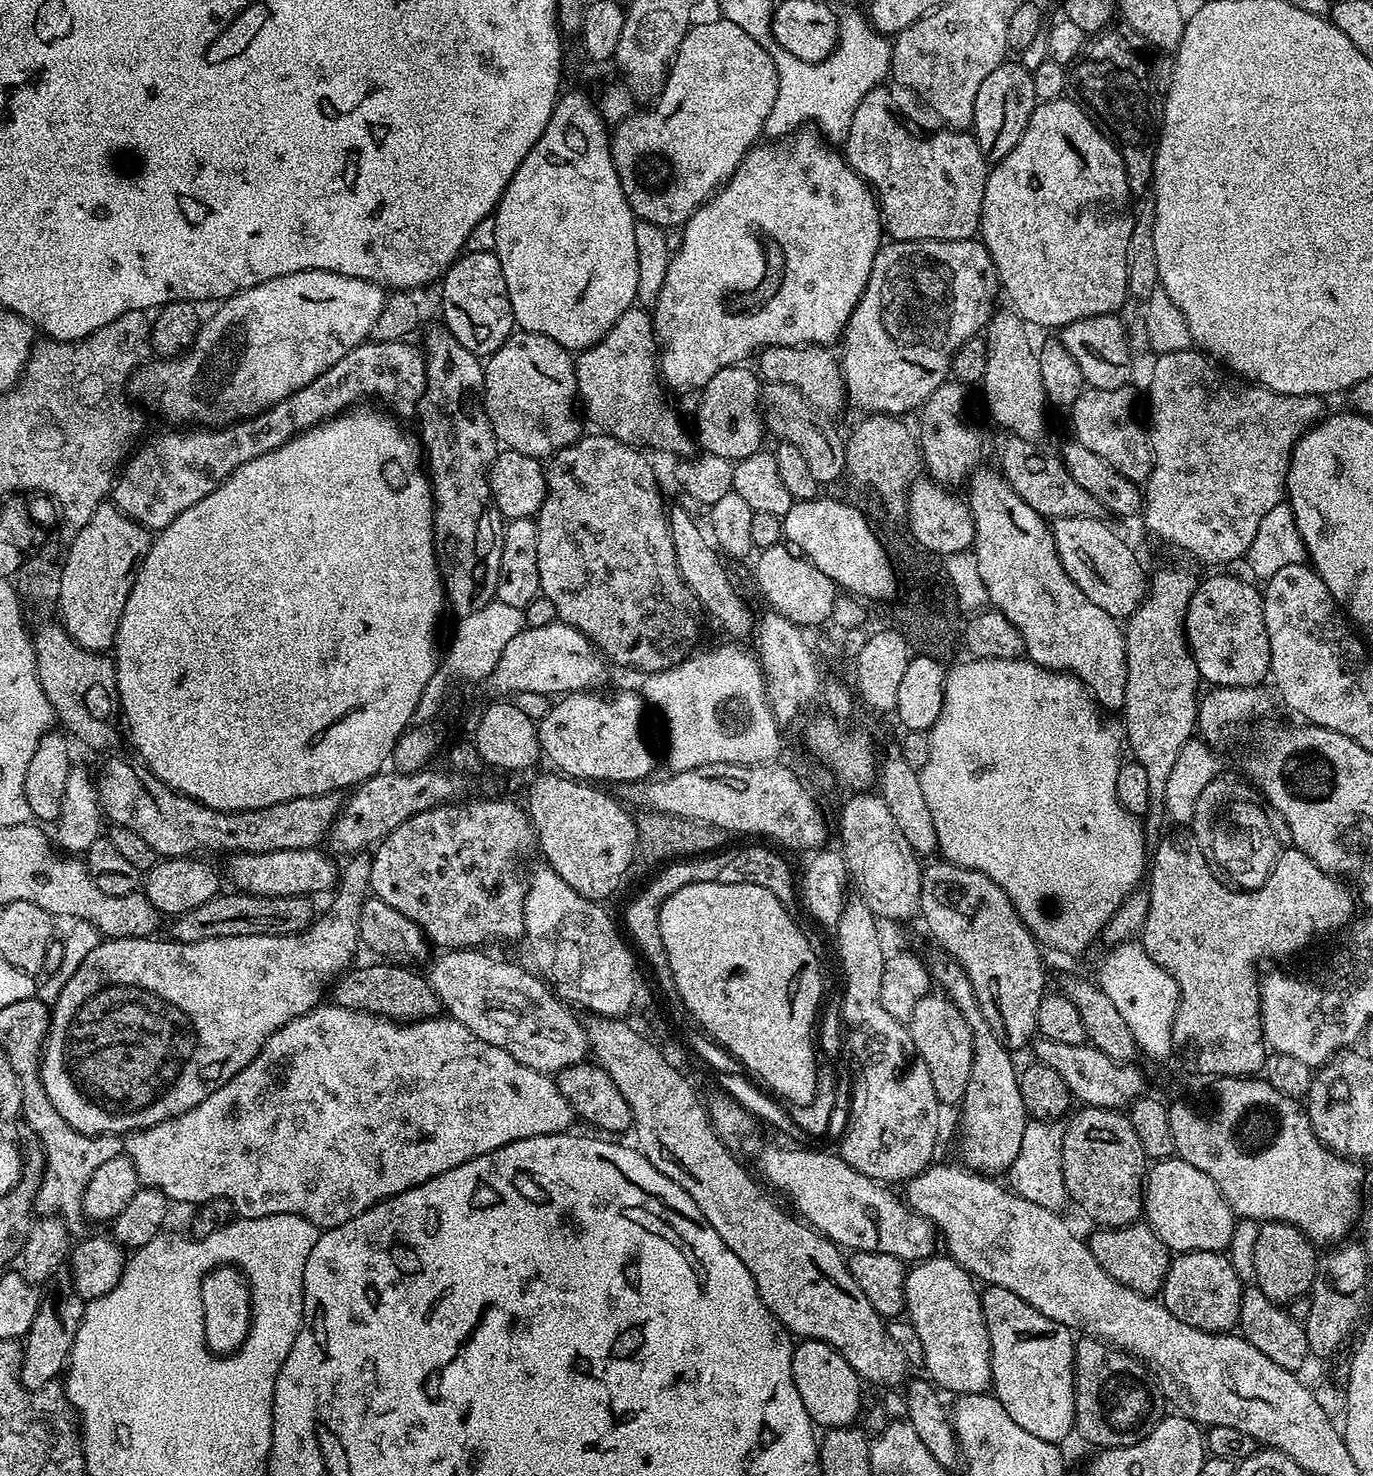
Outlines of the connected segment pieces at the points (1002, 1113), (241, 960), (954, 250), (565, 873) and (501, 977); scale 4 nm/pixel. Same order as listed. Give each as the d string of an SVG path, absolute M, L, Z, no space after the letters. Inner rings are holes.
M943 958L931 965L932 979L939 991L952 1000L966 1018L966 1026L972 1028L972 1069L970 1082L966 1082L966 1094L958 1105L960 1111L960 1156L967 1167L981 1174L1007 1173L1018 1158L1022 1148L1023 1134L1030 1119L1030 1113L1022 1102L1018 1067L1012 1061L1013 1053L992 1033L982 1010L978 1006L978 998L974 994L974 986L970 986L970 978L966 978L966 970L951 958Z
M365 850L349 855L348 860L338 872L338 887L335 889L334 895L331 897L332 905L322 911L312 921L312 925L303 934L291 936L246 936L246 937L212 937L206 938L205 941L194 942L193 944L181 944L177 940L165 938L165 940L156 940L157 938L145 938L143 936L123 936L120 940L111 938L105 939L96 949L91 950L86 955L86 960L78 966L78 970L74 971L74 976L70 978L55 993L56 1005L53 1003L50 1008L50 1019L48 1022L48 1037L44 1040L44 1050L40 1053L40 1077L42 1078L42 1086L46 1090L46 1098L50 1098L50 1102L54 1102L54 1110L58 1110L58 1114L62 1114L62 1118L66 1118L66 1122L70 1122L70 1126L74 1126L74 1130L78 1130L82 1134L86 1134L90 1138L96 1136L108 1136L111 1132L120 1132L119 1134L127 1134L129 1132L137 1132L143 1128L154 1126L158 1122L166 1122L170 1118L174 1118L178 1114L186 1114L186 1110L190 1110L194 1106L198 1106L210 1094L214 1094L214 1090L218 1090L226 1082L230 1082L230 1078L234 1078L234 1074L238 1074L253 1058L258 1054L258 1050L266 1042L266 1038L270 1034L274 1034L282 1026L286 1026L286 1022L290 1022L294 1018L298 1018L302 1014L306 1014L312 1008L317 1007L321 1003L320 995L324 992L324 984L331 985L353 963L352 955L358 949L358 941L360 939L360 915L362 914L362 906L364 901L369 899L372 883L370 882L370 870L372 869L372 852Z
M979 239L971 240L892 240L878 250L874 258L874 266L870 270L870 278L866 282L866 290L858 302L858 306L850 314L848 324L844 327L844 335L838 344L838 359L840 370L844 375L844 390L849 405L865 408L868 414L883 414L885 416L903 417L903 412L915 413L921 404L949 379L952 370L952 359L957 350L968 340L975 340L987 329L992 320L993 312L997 311L996 292L998 296L998 281L996 267L992 264L986 246Z
M563 774L540 776L528 788L526 811L532 821L532 830L538 852L545 856L547 867L552 868L578 894L588 900L607 901L607 896L619 886L628 872L628 867L638 856L636 846L636 821L633 813L615 795L607 796L603 787L593 786Z
M470 948L444 950L439 953L440 957L436 961L433 959L427 965L429 968L428 972L426 971L426 979L440 1000L441 1009L451 1019L462 1022L462 1026L466 1026L470 1034L478 1034L482 1042L490 1042L490 1046L506 1050L506 1054L522 1062L522 1066L555 1074L566 1066L585 1063L590 1052L588 1036L584 1033L581 1019L575 1016L577 1013L561 1000L535 971L527 972L520 964L511 964L508 960L495 960L484 952L487 951Z

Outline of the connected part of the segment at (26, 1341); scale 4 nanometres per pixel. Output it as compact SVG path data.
M67 1267L58 1269L55 1277L47 1281L40 1297L38 1314L34 1314L30 1330L22 1337L20 1384L24 1388L32 1392L44 1388L65 1371L68 1358L72 1354L74 1338L78 1334L78 1326L82 1322L85 1303L78 1290L74 1290L72 1273Z

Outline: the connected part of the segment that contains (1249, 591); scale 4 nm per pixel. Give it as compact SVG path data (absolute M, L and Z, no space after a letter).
M1212 576L1193 587L1192 597L1184 619L1184 634L1188 638L1188 651L1200 671L1201 681L1217 688L1255 688L1263 685L1269 675L1270 638L1266 634L1264 598L1259 587L1247 584L1236 576Z

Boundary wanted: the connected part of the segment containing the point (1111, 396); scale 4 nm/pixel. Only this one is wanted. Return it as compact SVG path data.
M1085 387L1084 393L1070 406L1074 438L1086 450L1094 450L1098 458L1106 458L1118 474L1137 482L1147 481L1150 464L1147 459L1136 460L1136 420L1132 417L1131 387L1114 390Z

